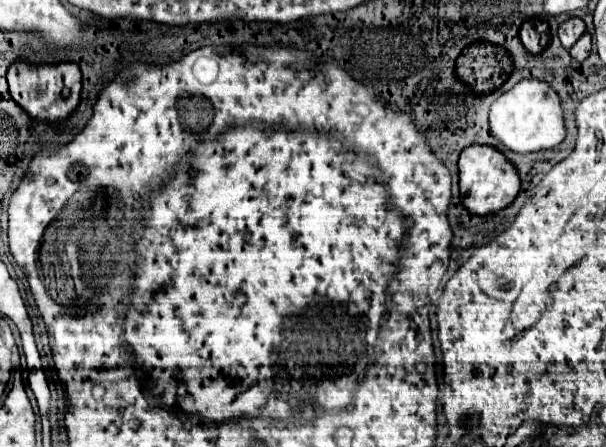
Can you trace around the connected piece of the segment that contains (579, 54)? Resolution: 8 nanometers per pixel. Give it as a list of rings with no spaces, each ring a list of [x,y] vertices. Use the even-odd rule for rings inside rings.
[[[584,33],[576,45],[572,45],[570,55],[574,61],[584,61],[590,55],[590,35]]]

